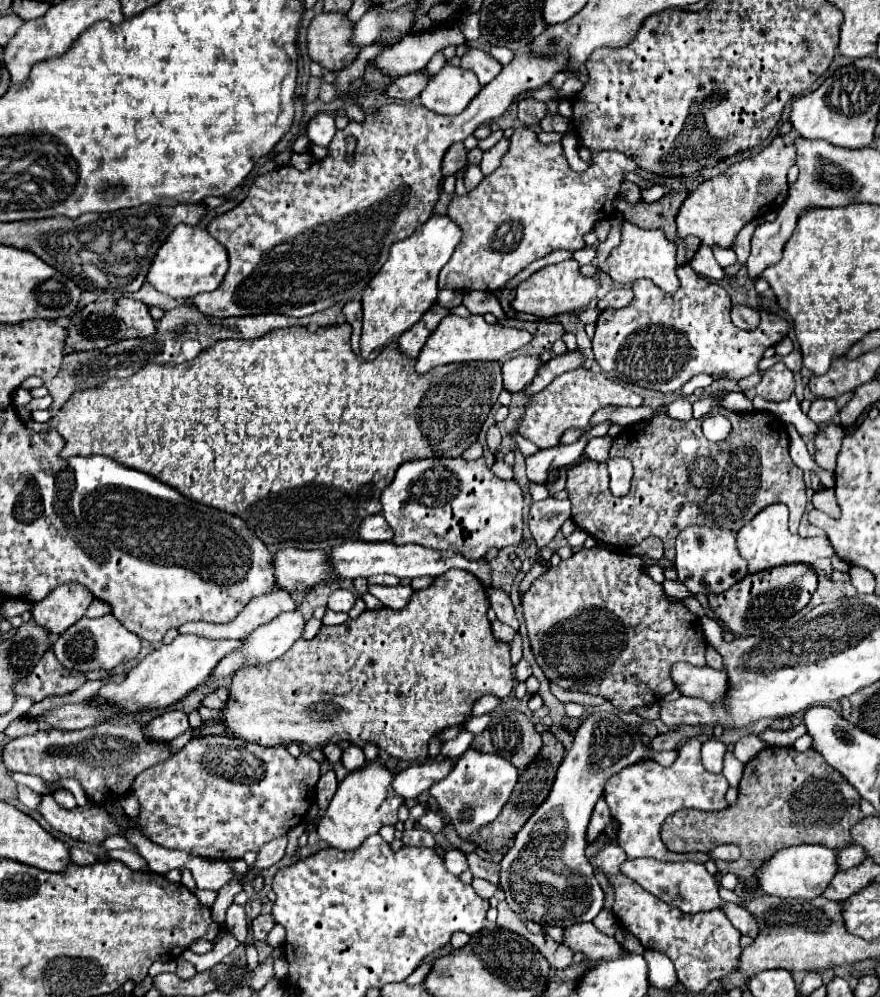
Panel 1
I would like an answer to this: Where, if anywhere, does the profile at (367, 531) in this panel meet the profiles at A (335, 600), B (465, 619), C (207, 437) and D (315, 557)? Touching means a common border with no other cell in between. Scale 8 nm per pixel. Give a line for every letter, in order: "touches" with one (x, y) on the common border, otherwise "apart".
A: apart
B: apart
C: touches (364, 519)
D: apart

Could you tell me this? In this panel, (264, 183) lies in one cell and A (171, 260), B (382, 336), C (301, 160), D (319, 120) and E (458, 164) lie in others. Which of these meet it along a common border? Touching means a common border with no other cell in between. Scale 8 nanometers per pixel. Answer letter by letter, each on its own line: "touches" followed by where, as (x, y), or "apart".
A: touches (227, 268)
B: touches (388, 255)
C: touches (304, 169)
D: touches (333, 138)
E: touches (445, 154)

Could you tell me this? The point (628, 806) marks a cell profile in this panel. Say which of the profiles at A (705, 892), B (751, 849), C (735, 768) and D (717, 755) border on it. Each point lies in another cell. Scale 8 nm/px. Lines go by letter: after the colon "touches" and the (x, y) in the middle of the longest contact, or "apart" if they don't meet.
A: touches (666, 861)
B: touches (684, 809)
C: touches (725, 779)
D: touches (703, 764)

